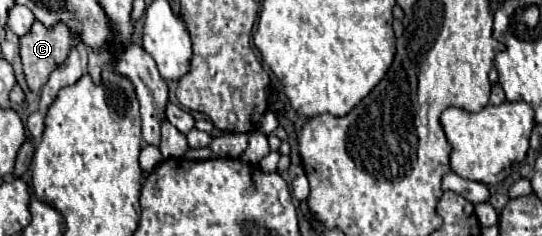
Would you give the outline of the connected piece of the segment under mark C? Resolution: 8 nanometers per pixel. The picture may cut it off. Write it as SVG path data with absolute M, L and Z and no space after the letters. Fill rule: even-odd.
M33 23L29 33L21 37L21 61L23 73L29 89L39 93L47 83L51 71L67 59L67 53L73 45L77 45L75 37L63 29L63 25L55 25L55 29L47 29Z

